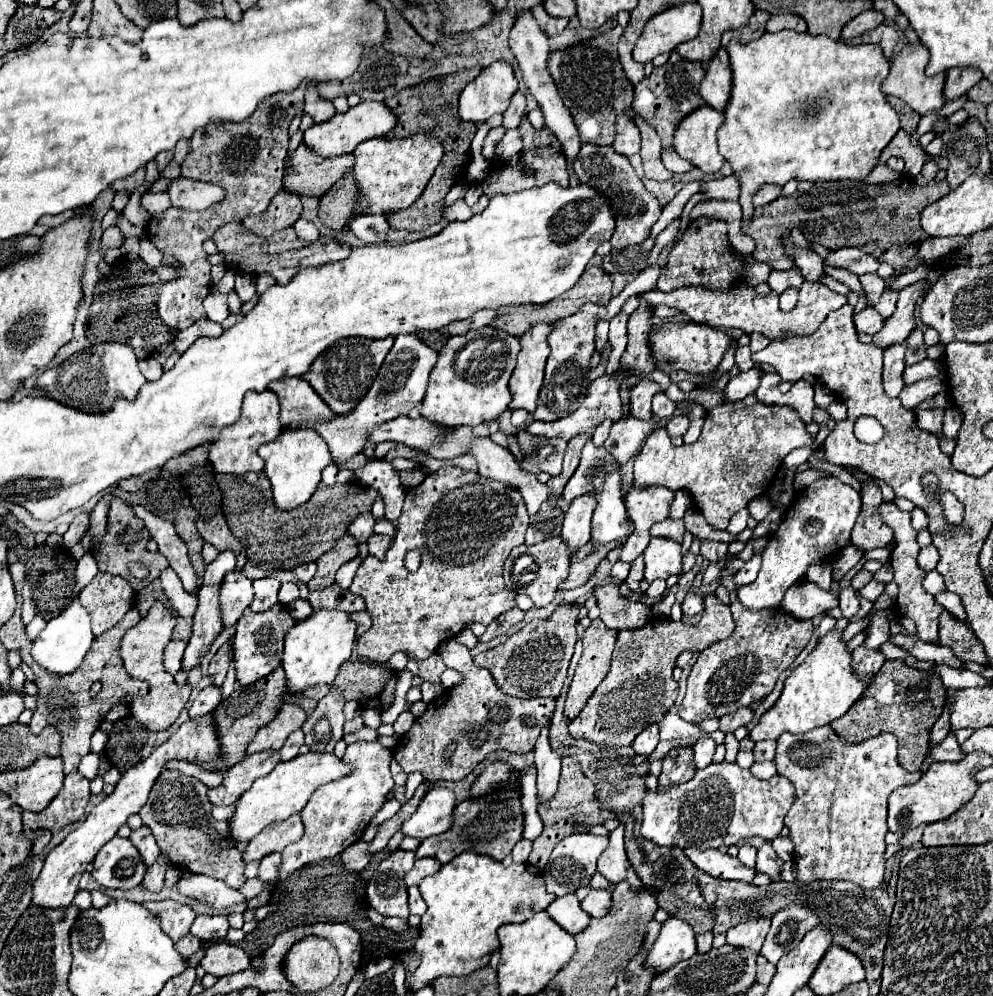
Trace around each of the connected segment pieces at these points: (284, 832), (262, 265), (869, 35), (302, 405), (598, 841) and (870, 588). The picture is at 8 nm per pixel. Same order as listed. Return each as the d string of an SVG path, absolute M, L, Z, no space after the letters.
M299 814L289 816L283 822L275 822L267 828L263 828L263 832L259 832L249 846L243 852L243 860L251 862L251 860L261 860L267 854L273 852L281 852L287 844L299 840L303 836L303 822Z
M229 222L213 234L213 242L217 244L217 252L223 254L227 266L231 266L231 268L249 266L249 274L253 274L253 276L271 274L277 280L277 284L281 284L281 286L291 282L291 278L303 268L339 262L351 254L351 248L347 244L335 242L329 236L321 236L317 242L305 242L305 240L297 238L293 226L275 232L271 238L259 238L253 232L245 230L241 222Z
M881 24L861 36L855 36L851 40L843 40L847 46L857 46L857 44L877 44L883 50L883 56L889 60L893 54L893 48L897 44L897 30L891 24Z
M287 378L287 380L275 380L269 388L277 394L281 404L281 424L291 424L305 418L329 418L331 410L319 394L301 378Z
M571 834L561 840L561 844L555 846L551 854L551 864L545 868L545 884L547 892L555 896L563 896L569 892L575 892L581 886L589 886L593 874L597 872L597 858L607 848L605 836L593 836L593 834Z
M871 580L865 588L861 588L861 596L873 602L883 590L885 590L885 584L883 584L883 582L875 582L875 580Z

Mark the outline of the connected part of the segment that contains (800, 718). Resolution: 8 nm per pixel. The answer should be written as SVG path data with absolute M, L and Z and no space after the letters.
M833 628L817 642L805 662L793 668L793 672L785 680L781 698L771 710L761 716L759 724L749 732L749 738L753 742L777 740L783 732L803 734L813 728L825 726L841 718L863 696L867 686L869 684L865 680L859 680L851 670L851 652L847 650L847 642L843 640L843 630Z

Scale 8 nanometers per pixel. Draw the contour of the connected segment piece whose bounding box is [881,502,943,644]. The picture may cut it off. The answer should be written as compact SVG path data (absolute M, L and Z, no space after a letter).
M883 502L881 504L881 516L883 516L883 522L887 526L893 528L895 532L895 548L893 548L893 554L891 554L891 566L895 570L895 582L899 584L899 596L897 596L897 610L901 616L905 618L911 618L915 620L917 624L917 636L923 640L923 642L933 642L937 640L937 626L939 626L939 616L943 612L943 606L937 604L935 596L927 594L923 590L923 578L925 578L925 570L921 570L917 566L917 556L919 556L919 544L917 544L917 530L911 528L911 514L909 512L903 512L899 510L893 502Z

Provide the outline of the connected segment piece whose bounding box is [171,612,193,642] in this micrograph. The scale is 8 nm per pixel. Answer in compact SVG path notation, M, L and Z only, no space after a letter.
M171 612L175 618L177 618L177 626L173 630L173 640L189 640L191 638L191 618L181 618L177 616L177 612Z

